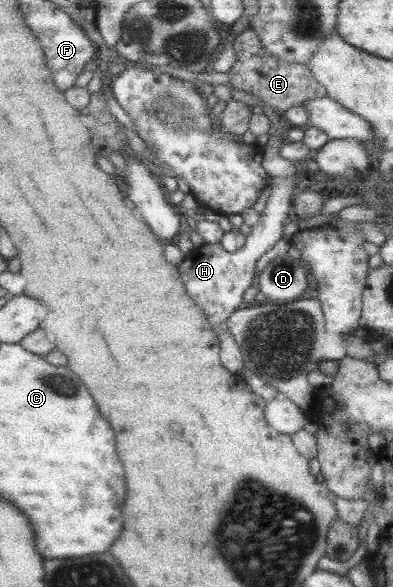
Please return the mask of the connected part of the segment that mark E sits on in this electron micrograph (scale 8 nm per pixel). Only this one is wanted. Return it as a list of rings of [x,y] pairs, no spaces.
[[[249,27],[234,38],[233,51],[235,51],[235,63],[228,72],[227,84],[230,84],[233,89],[257,97],[277,113],[282,113],[292,106],[299,106],[305,100],[313,100],[313,98],[326,95],[325,89],[313,79],[307,66],[297,63],[281,64],[277,59],[269,57],[263,45],[259,43],[259,37]]]

